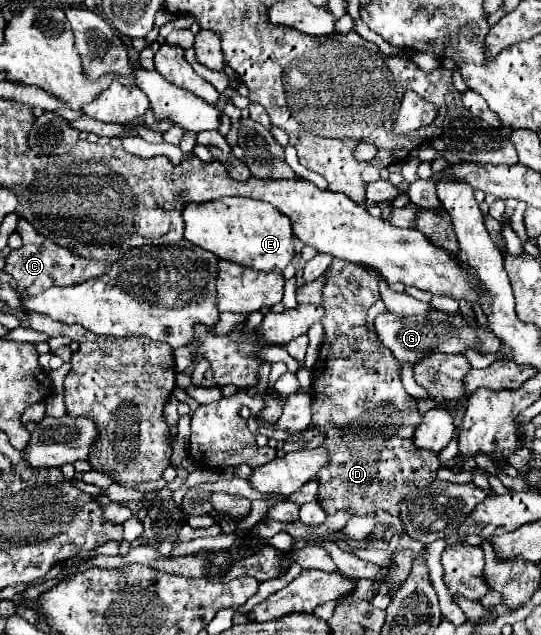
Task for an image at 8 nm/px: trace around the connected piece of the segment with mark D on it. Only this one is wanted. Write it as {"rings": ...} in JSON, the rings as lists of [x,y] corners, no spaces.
{"rings":[[[334,258],[330,268],[324,272],[324,278],[322,304],[328,306],[328,314],[322,322],[326,336],[312,368],[312,430],[294,440],[310,440],[318,434],[326,436],[324,448],[328,450],[330,460],[318,473],[318,502],[328,514],[350,508],[354,510],[354,516],[368,516],[378,508],[384,508],[392,516],[398,516],[398,506],[410,492],[426,488],[436,480],[440,468],[438,454],[414,446],[414,430],[420,426],[422,414],[416,408],[416,400],[408,396],[402,386],[400,362],[388,354],[386,346],[366,326],[366,310],[380,300],[376,274],[368,274],[362,264],[340,262]]]}

